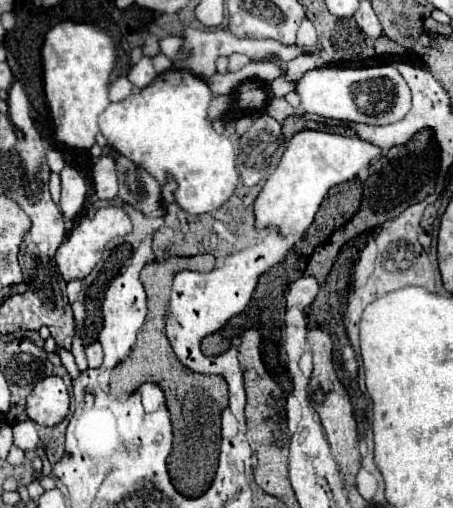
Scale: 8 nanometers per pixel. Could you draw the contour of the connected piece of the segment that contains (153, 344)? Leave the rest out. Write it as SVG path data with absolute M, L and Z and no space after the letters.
M197 254L189 258L171 256L163 262L149 262L141 270L141 282L147 292L149 314L143 328L137 334L137 342L129 358L117 364L111 374L113 396L119 396L121 392L135 392L143 382L157 382L163 388L167 398L167 408L173 420L173 434L183 434L183 438L191 434L191 446L199 446L199 454L203 454L207 446L215 446L215 434L221 434L221 412L223 408L227 408L227 382L223 376L195 374L187 370L179 362L179 358L175 358L175 352L171 350L171 344L167 342L167 336L165 336L165 316L167 316L173 276L181 270L211 272L213 266L215 266L213 254Z

